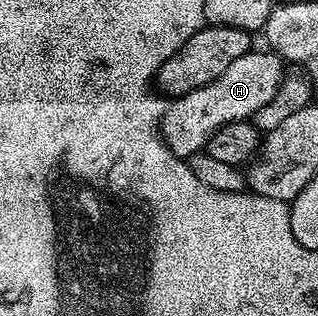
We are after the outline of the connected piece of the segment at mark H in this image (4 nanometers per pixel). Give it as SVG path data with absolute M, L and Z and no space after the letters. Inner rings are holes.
M252 48L245 56L233 60L233 64L229 64L229 68L225 68L217 80L167 102L159 132L163 135L164 144L176 156L186 160L192 154L200 153L222 126L254 119L258 110L265 108L265 104L275 98L277 88L283 82L285 63L278 54L263 50Z

